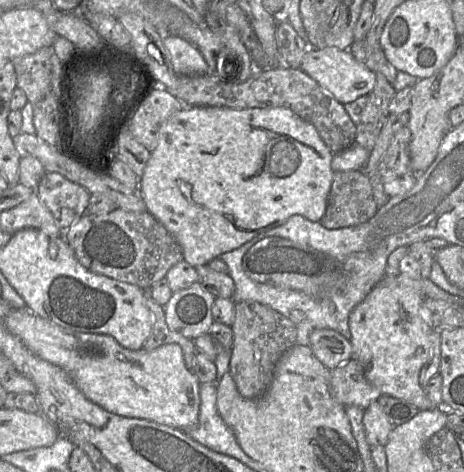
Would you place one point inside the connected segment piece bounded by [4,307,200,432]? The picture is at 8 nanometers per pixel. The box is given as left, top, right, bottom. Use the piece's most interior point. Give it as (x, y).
(155, 385)

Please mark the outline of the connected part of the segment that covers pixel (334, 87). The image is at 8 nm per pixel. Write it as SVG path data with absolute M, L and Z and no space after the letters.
M309 47L302 59L300 69L343 105L368 95L376 84L376 73L358 62L349 49Z

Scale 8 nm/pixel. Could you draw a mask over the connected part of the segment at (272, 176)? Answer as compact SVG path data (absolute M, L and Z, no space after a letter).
M184 106L183 109L171 115L162 125L158 144L150 153L144 172L139 177L138 188L142 193L147 211L166 228L179 244L184 260L196 268L210 263L226 252L241 247L259 234L285 224L293 215L301 215L312 222L319 222L326 212L334 179L334 172L331 168L333 155L314 125L303 120L289 108L234 109L215 106Z

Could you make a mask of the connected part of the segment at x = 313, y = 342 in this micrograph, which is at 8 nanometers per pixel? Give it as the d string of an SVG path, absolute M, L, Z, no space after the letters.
M315 329L310 335L310 344L314 356L332 371L352 358L350 340L331 329Z

